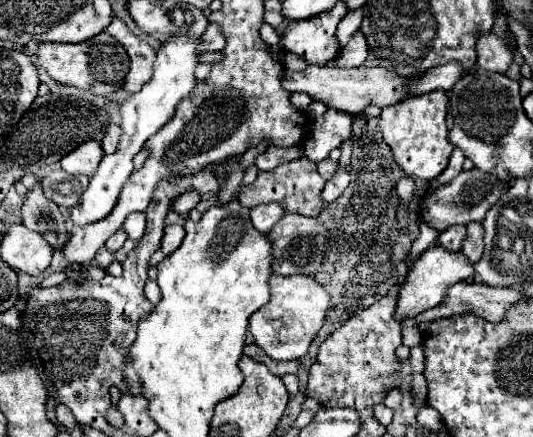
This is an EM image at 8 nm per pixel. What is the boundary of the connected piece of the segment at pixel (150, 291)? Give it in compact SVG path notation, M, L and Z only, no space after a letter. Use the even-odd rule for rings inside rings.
M147 281L147 285L145 285L145 297L149 299L149 303L151 303L153 307L159 303L159 299L161 299L161 291L159 291L157 281Z

